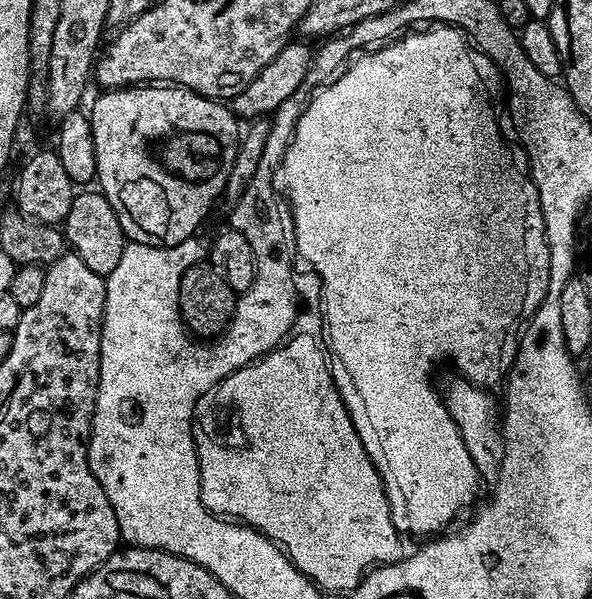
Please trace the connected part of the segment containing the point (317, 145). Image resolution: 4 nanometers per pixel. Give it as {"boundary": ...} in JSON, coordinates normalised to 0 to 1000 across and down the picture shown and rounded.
{"boundary":[[[704,28],[704,33],[688,33],[649,60],[615,68],[615,73],[600,73],[590,82],[586,95],[578,97],[576,112],[568,122],[529,154],[486,240],[486,265],[466,295],[471,312],[492,322],[498,336],[507,414],[546,456],[542,494],[554,518],[544,561],[554,566],[552,586],[564,601],[568,593],[569,604],[595,633],[595,648],[601,653],[628,721],[628,735],[627,728],[617,733],[615,750],[622,766],[642,788],[644,806],[660,845],[662,875],[671,888],[684,893],[730,895],[748,886],[743,883],[802,831],[811,810],[807,786],[785,745],[777,715],[765,705],[745,656],[736,656],[730,643],[730,619],[736,606],[758,601],[779,629],[806,644],[829,644],[843,634],[846,639],[855,628],[851,586],[858,581],[865,553],[880,546],[887,529],[904,521],[926,489],[929,424],[912,326],[887,269],[877,259],[872,262],[863,244],[851,235],[845,207],[838,202],[838,187],[824,169],[824,154],[848,140],[848,124],[833,110],[831,98],[816,87],[796,52],[765,32]]]}

